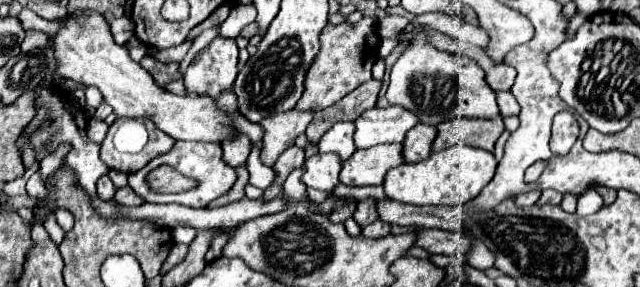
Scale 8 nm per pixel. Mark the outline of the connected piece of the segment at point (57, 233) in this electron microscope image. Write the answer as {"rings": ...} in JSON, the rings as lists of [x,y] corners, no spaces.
{"rings":[[[45,207],[45,211],[51,215],[51,217],[47,219],[47,223],[45,223],[45,229],[47,229],[50,238],[59,246],[65,236],[65,232],[59,225],[57,225],[57,221],[55,221],[55,213],[51,213],[47,207]]]}

